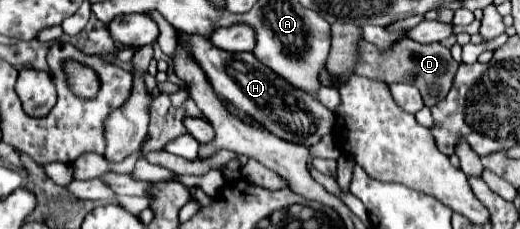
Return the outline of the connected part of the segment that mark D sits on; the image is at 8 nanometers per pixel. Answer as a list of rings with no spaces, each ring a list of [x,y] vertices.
[[[410,38],[400,40],[394,44],[394,48],[390,52],[380,52],[376,50],[376,46],[362,42],[362,52],[360,52],[360,60],[356,66],[356,72],[360,76],[368,76],[368,78],[382,78],[388,84],[394,82],[406,82],[412,84],[420,90],[422,100],[428,108],[432,108],[434,104],[438,104],[442,98],[446,98],[446,94],[450,92],[450,86],[454,82],[454,74],[458,70],[458,62],[450,56],[450,50],[444,48],[442,44],[434,42],[434,44],[418,44]]]

